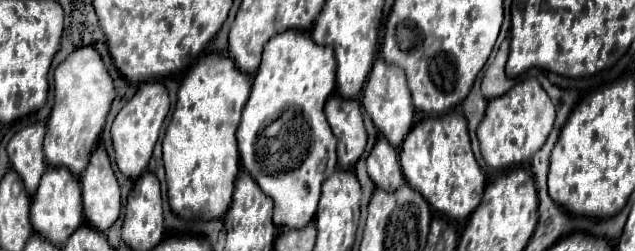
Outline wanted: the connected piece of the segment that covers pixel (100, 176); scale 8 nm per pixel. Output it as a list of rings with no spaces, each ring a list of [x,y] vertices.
[[[103,145],[93,149],[89,165],[79,179],[83,191],[83,215],[87,223],[99,231],[107,231],[121,213],[121,189]]]

